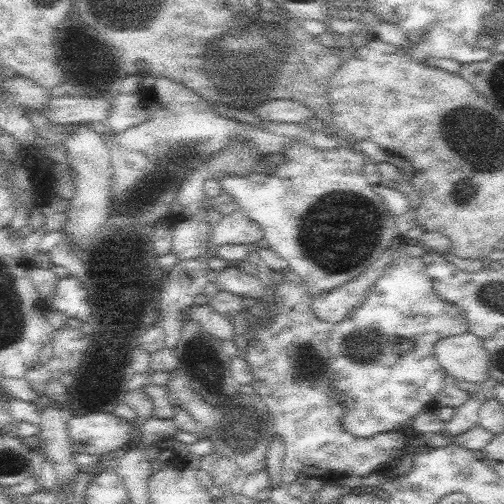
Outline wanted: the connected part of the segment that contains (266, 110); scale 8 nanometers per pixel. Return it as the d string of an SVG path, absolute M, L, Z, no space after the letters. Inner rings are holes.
M272 100L272 102L260 103L254 106L253 112L262 120L272 122L288 122L306 124L306 121L316 118L316 114L308 106L304 106L298 100Z

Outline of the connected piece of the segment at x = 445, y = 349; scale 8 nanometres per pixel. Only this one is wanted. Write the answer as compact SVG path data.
M472 331L440 339L435 353L447 375L471 387L489 376L489 354L483 340Z

